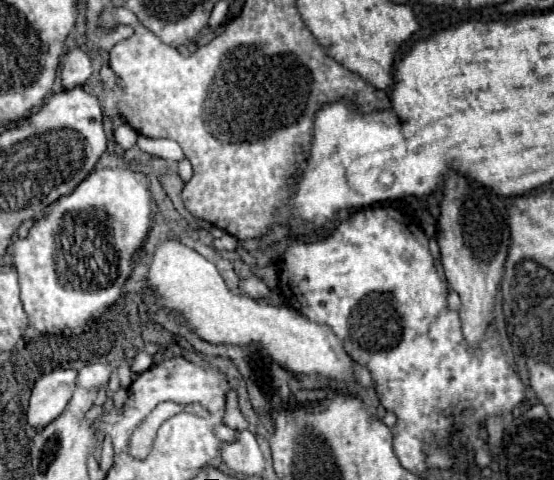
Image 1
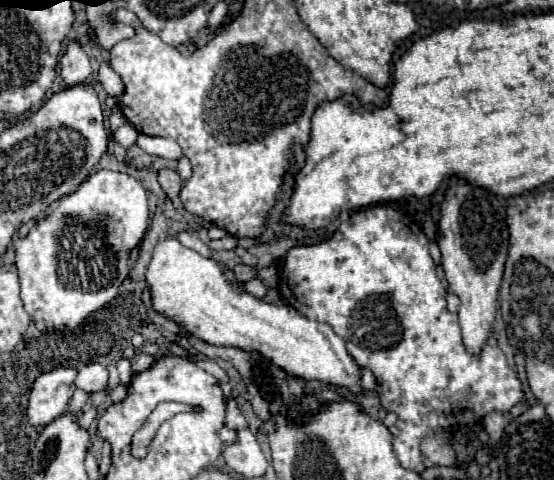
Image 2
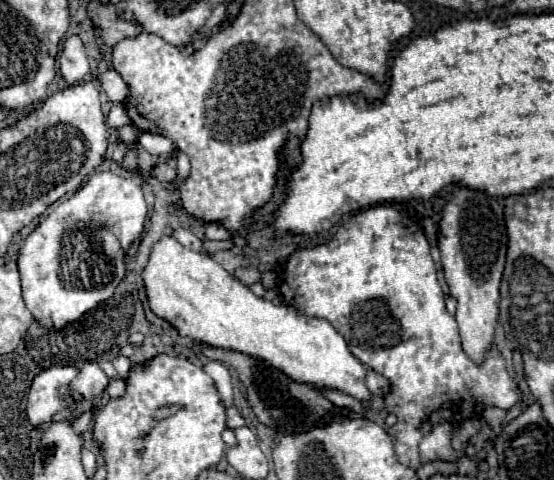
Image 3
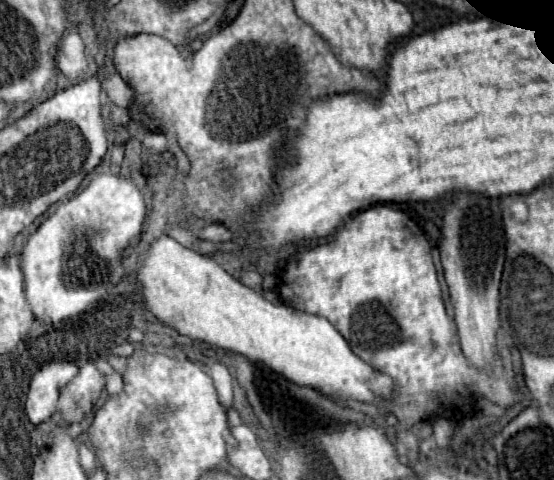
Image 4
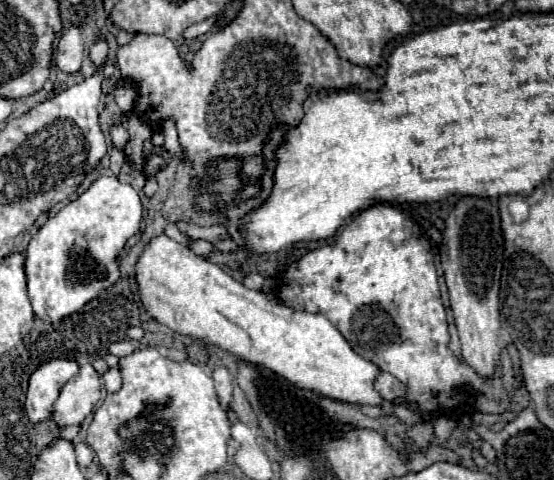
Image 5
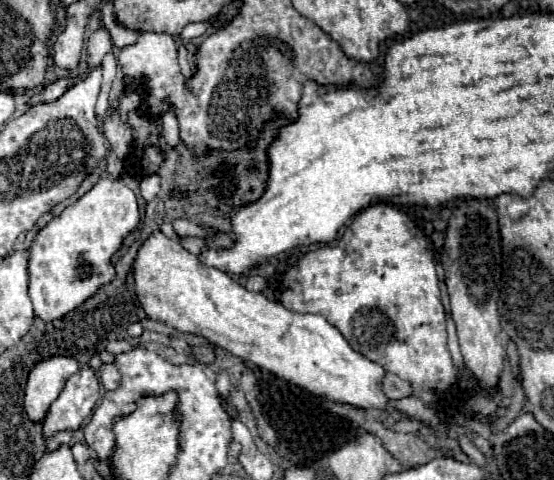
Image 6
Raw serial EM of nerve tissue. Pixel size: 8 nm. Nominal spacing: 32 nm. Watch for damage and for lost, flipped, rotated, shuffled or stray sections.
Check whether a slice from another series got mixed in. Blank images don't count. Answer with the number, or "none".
none

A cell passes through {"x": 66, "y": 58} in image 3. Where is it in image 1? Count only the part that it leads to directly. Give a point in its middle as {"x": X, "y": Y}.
{"x": 77, "y": 68}

